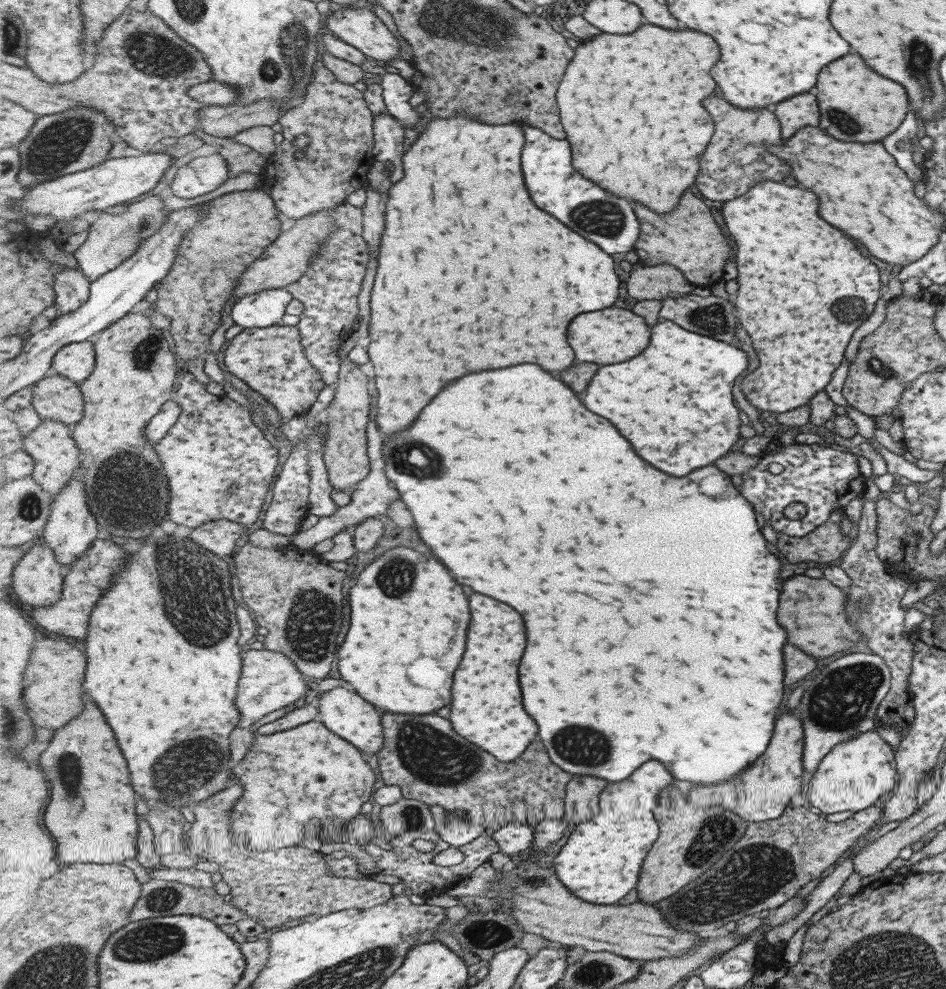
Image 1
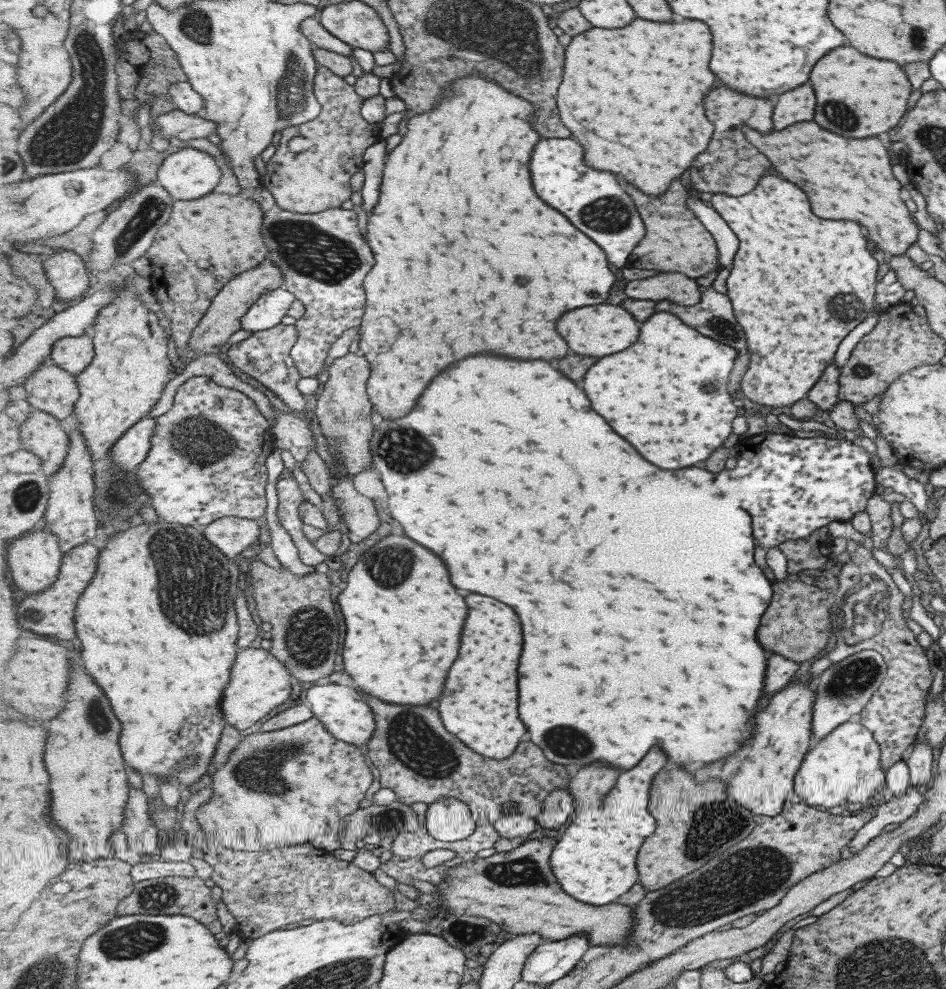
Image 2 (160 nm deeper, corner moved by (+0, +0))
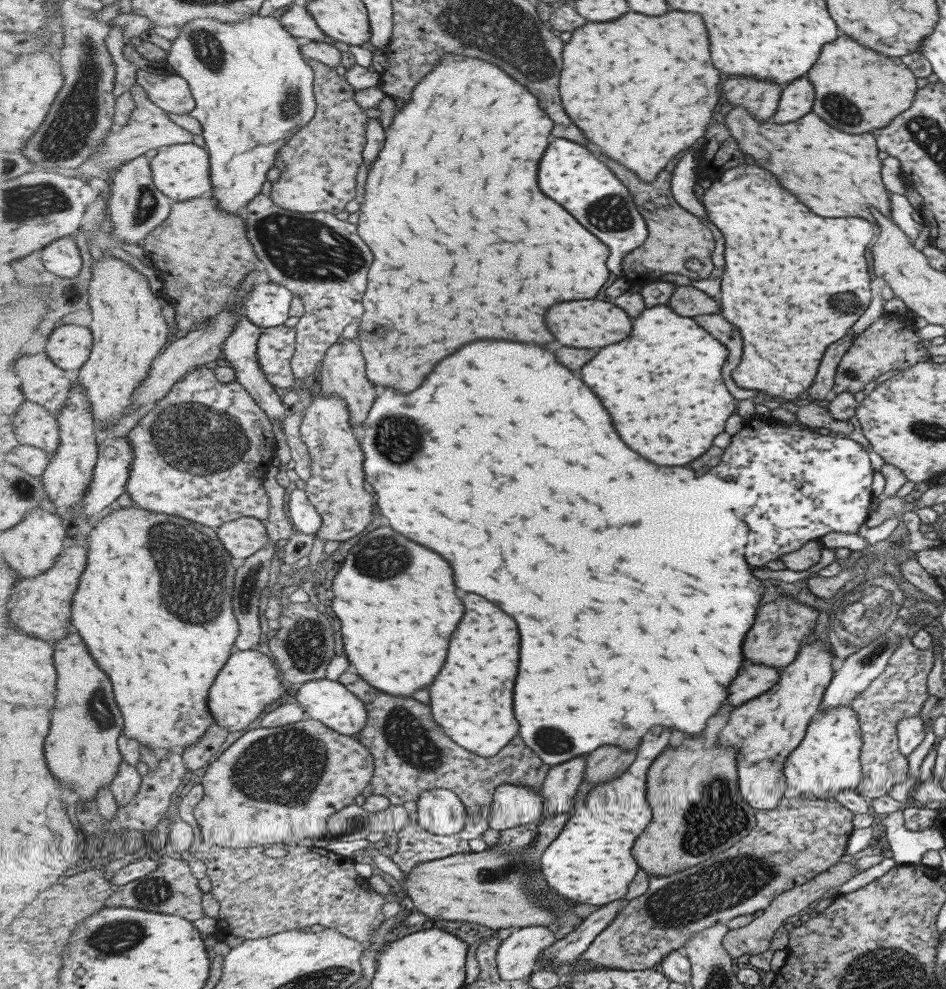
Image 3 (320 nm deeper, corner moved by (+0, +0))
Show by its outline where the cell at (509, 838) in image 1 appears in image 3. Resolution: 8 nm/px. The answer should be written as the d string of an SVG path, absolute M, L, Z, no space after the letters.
M502 784L496 788L491 829L504 831L521 826L538 826L544 814L544 798L529 785Z

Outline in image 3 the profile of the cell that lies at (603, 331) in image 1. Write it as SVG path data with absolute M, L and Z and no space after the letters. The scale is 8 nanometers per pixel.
M571 300L563 304L555 304L547 312L547 326L555 334L555 338L565 346L575 348L603 348L609 344L617 344L625 340L633 330L631 316L619 306L603 300Z

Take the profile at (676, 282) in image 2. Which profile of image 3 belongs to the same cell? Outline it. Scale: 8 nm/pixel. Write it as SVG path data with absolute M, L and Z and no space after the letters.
M677 286L671 300L675 312L694 318L702 314L715 314L722 310L722 304L716 297L707 296L705 292L694 287Z

